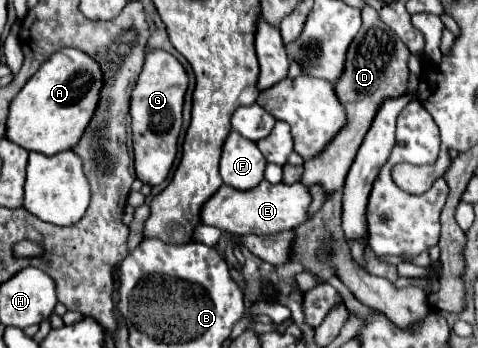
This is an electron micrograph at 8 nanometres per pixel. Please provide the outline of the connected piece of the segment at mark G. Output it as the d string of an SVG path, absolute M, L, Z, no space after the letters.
M150 50L138 86L132 92L130 116L132 116L132 136L134 136L134 166L136 176L144 184L162 184L176 160L178 134L182 128L182 106L188 90L188 74L184 66L166 50Z

